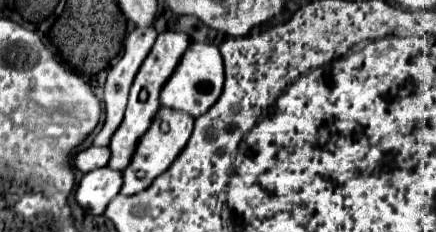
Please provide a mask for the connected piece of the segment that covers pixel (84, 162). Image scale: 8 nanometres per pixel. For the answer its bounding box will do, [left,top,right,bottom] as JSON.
[74,145,110,173]

